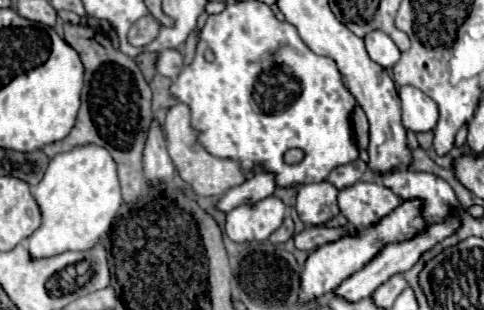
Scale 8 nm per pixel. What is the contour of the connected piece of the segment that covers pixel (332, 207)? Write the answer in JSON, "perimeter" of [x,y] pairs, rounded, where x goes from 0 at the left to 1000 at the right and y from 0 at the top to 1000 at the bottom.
{"perimeter":[[[657,587],[657,594],[628,594],[616,606],[612,632],[612,684],[628,723],[665,723],[690,703],[702,677],[694,658],[698,613],[686,594]]]}

